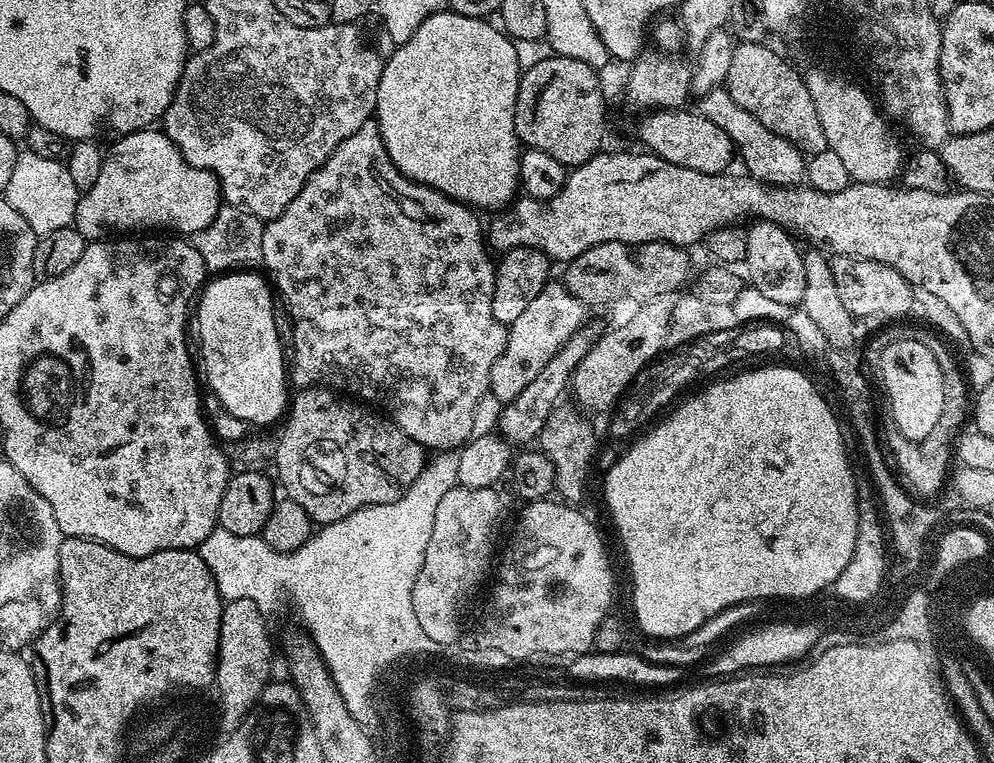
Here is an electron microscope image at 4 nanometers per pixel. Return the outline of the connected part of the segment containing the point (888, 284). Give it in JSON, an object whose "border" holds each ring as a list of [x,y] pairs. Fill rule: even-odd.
{"border":[[[832,256],[832,274],[842,298],[842,306],[850,310],[857,318],[863,316],[881,316],[884,322],[896,322],[914,308],[914,288],[898,270],[886,266],[882,262],[874,262],[866,258],[850,258],[849,256]]]}

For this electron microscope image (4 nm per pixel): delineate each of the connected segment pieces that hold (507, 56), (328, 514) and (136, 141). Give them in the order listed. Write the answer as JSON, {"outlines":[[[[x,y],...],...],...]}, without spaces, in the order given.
{"outlines":[[[[445,10],[426,18],[426,22],[422,22],[422,26],[418,26],[418,30],[414,30],[414,34],[410,34],[407,42],[393,47],[391,49],[393,51],[392,57],[387,57],[384,60],[382,78],[378,82],[378,98],[374,113],[374,119],[382,134],[382,142],[386,146],[386,154],[390,154],[394,166],[402,175],[410,178],[416,184],[425,184],[428,188],[438,190],[442,194],[446,194],[451,200],[457,200],[459,204],[466,204],[473,210],[481,210],[480,208],[503,209],[513,203],[520,188],[522,145],[514,130],[514,110],[516,109],[522,69],[518,62],[518,54],[512,37],[501,31],[495,23],[493,24],[487,19],[466,18],[451,10]]],[[[323,386],[301,388],[291,397],[286,409],[286,419],[283,421],[284,429],[276,440],[274,472],[283,495],[298,502],[298,506],[302,506],[306,514],[310,514],[313,525],[333,524],[345,520],[359,508],[369,508],[402,498],[402,494],[406,494],[406,490],[414,486],[426,467],[425,448],[414,442],[414,438],[406,435],[391,420],[375,414],[380,415],[371,407]]],[[[155,127],[141,128],[139,132],[131,132],[119,137],[111,149],[107,149],[102,170],[90,190],[81,195],[80,201],[76,203],[76,219],[74,227],[78,234],[86,242],[103,240],[106,234],[113,228],[113,233],[124,234],[127,228],[140,228],[136,230],[171,230],[176,234],[191,234],[198,230],[206,230],[210,222],[218,214],[222,207],[220,195],[220,183],[218,178],[210,170],[202,170],[198,166],[190,166],[186,158],[170,142],[170,138],[163,130]]]]}

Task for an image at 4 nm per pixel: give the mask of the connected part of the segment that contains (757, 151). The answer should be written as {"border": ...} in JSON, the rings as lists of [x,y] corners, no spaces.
{"border":[[[721,86],[710,90],[705,96],[699,97],[698,111],[705,116],[714,126],[718,126],[726,132],[732,140],[732,147],[738,153],[738,160],[744,163],[743,171],[764,184],[777,186],[796,186],[806,176],[806,156],[799,148],[796,148],[782,134],[774,134],[774,130],[766,130],[754,114],[749,114],[730,98],[727,88]]]}

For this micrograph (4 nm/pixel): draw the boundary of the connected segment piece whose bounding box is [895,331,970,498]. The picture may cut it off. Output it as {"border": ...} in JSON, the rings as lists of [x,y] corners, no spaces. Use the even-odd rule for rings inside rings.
{"border":[[[935,331],[931,336],[924,336],[924,340],[928,340],[926,350],[930,350],[930,354],[934,354],[934,358],[942,370],[942,382],[944,383],[942,418],[938,418],[938,423],[934,425],[936,432],[930,430],[930,434],[924,439],[924,452],[920,452],[920,445],[917,441],[900,444],[900,461],[895,463],[899,475],[912,483],[911,491],[920,498],[936,496],[940,492],[940,487],[945,487],[950,476],[950,461],[954,456],[954,448],[949,446],[948,436],[959,436],[965,427],[964,419],[967,421],[970,416],[970,392],[968,396],[968,388],[964,385],[964,376],[960,373],[955,358],[952,357],[951,350],[953,351],[953,349]]]}

